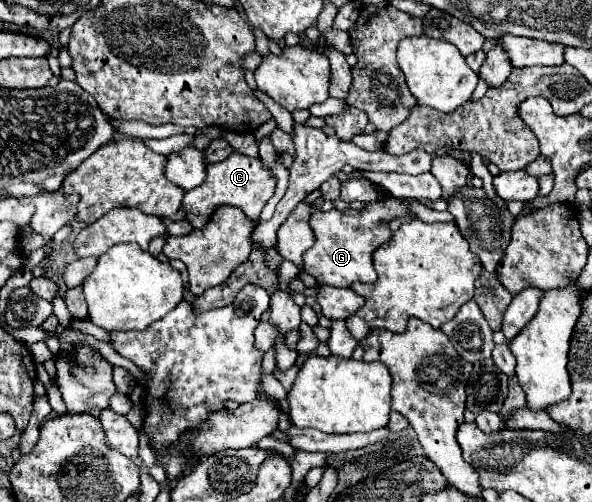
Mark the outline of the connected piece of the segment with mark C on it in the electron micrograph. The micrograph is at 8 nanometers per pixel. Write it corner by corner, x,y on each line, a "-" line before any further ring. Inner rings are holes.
232,152
226,160
210,164
206,170
206,180
196,186
194,190
188,190
184,194
182,200
182,208
186,212
186,220
194,226
194,228
202,228
206,224
206,220
210,218
212,210
220,204
230,204
230,206
238,206
244,210
244,214
252,220
258,220
264,204
272,198
276,188
276,178
270,174
270,168
266,168
262,164
262,160
258,158
250,158
238,152

